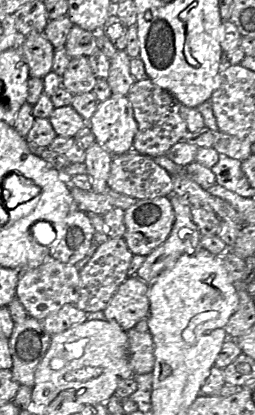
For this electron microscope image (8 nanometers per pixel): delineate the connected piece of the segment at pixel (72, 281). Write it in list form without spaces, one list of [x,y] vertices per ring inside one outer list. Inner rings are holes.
[[[51,255],[37,267],[17,270],[16,298],[28,316],[42,321],[57,312],[65,304],[75,304],[79,298],[79,271],[74,265],[66,265]]]

